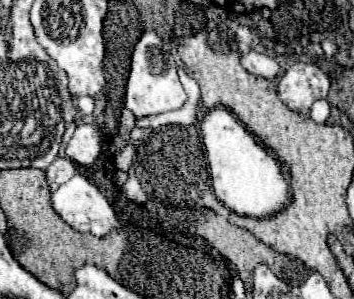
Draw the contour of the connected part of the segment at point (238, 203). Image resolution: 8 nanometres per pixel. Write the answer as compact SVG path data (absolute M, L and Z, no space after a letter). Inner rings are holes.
M225 107L207 111L201 121L205 151L209 157L209 171L215 197L231 211L247 217L271 217L289 203L289 183L283 177L281 165L267 153L263 145L239 123L239 119Z

